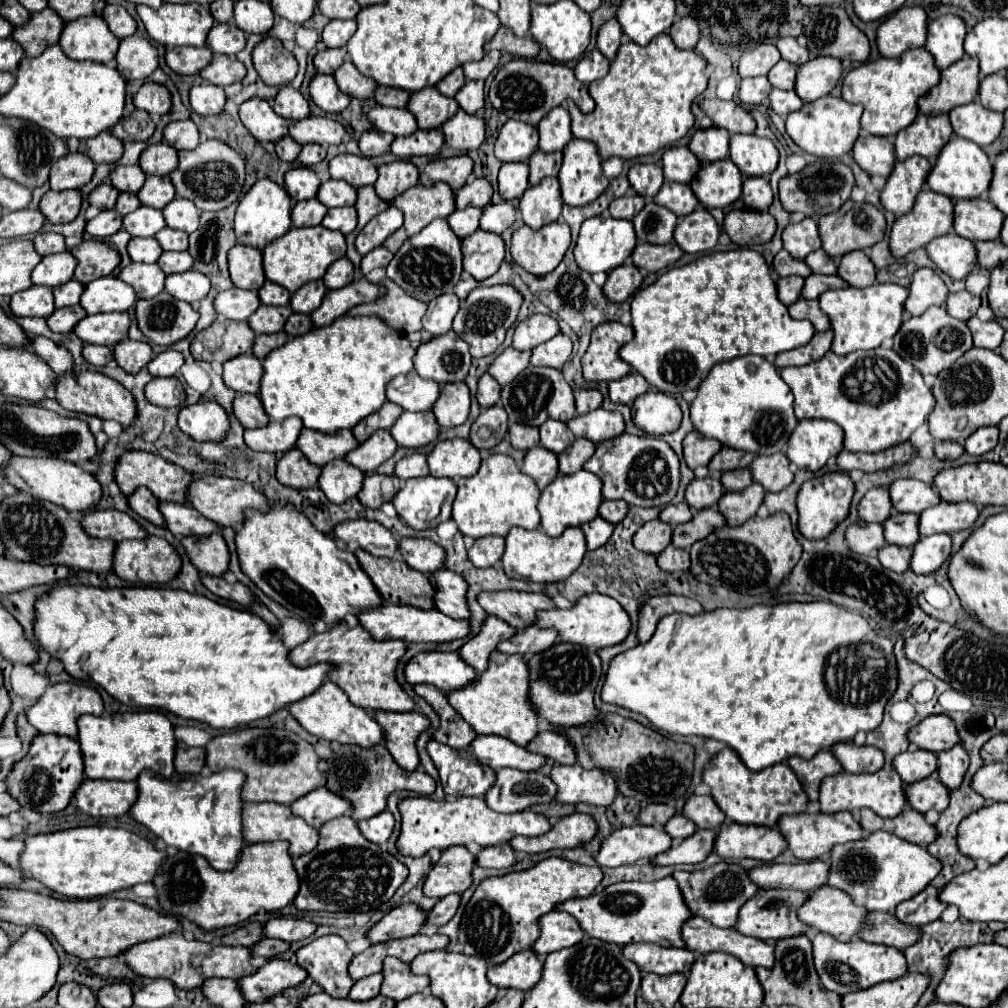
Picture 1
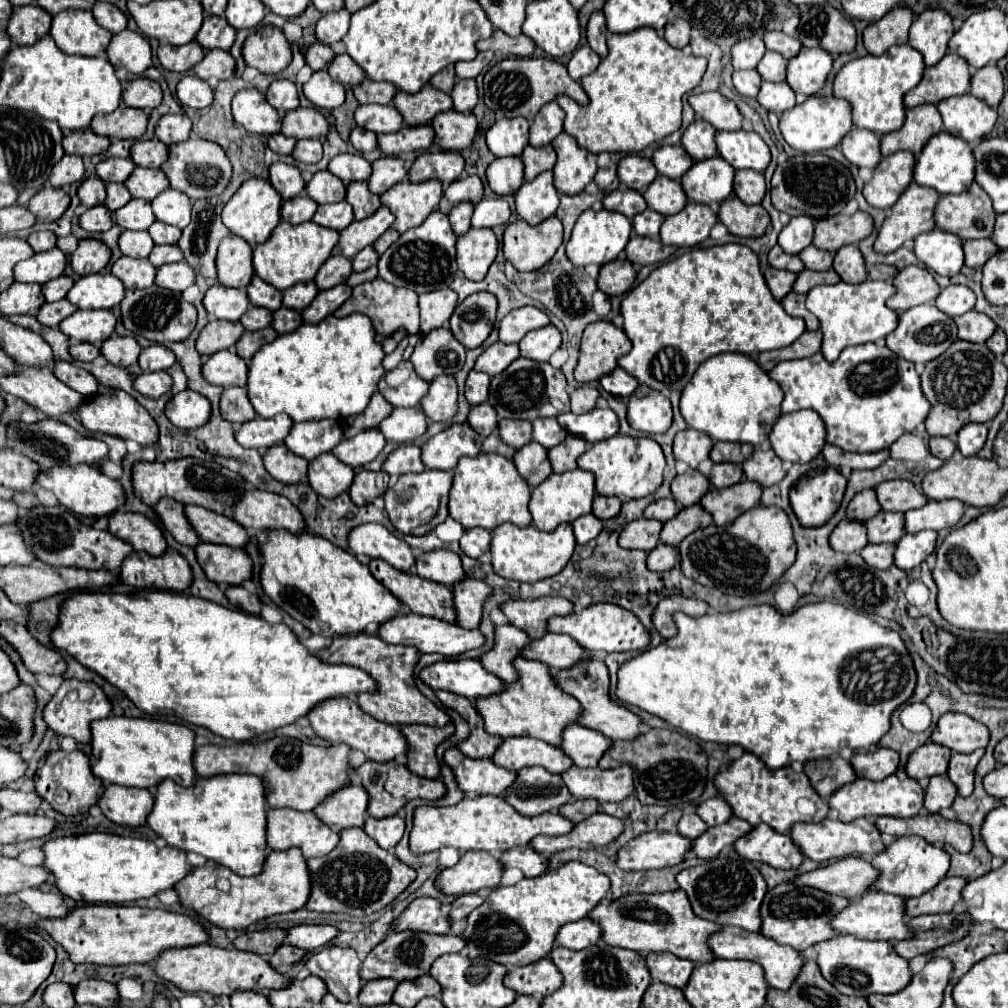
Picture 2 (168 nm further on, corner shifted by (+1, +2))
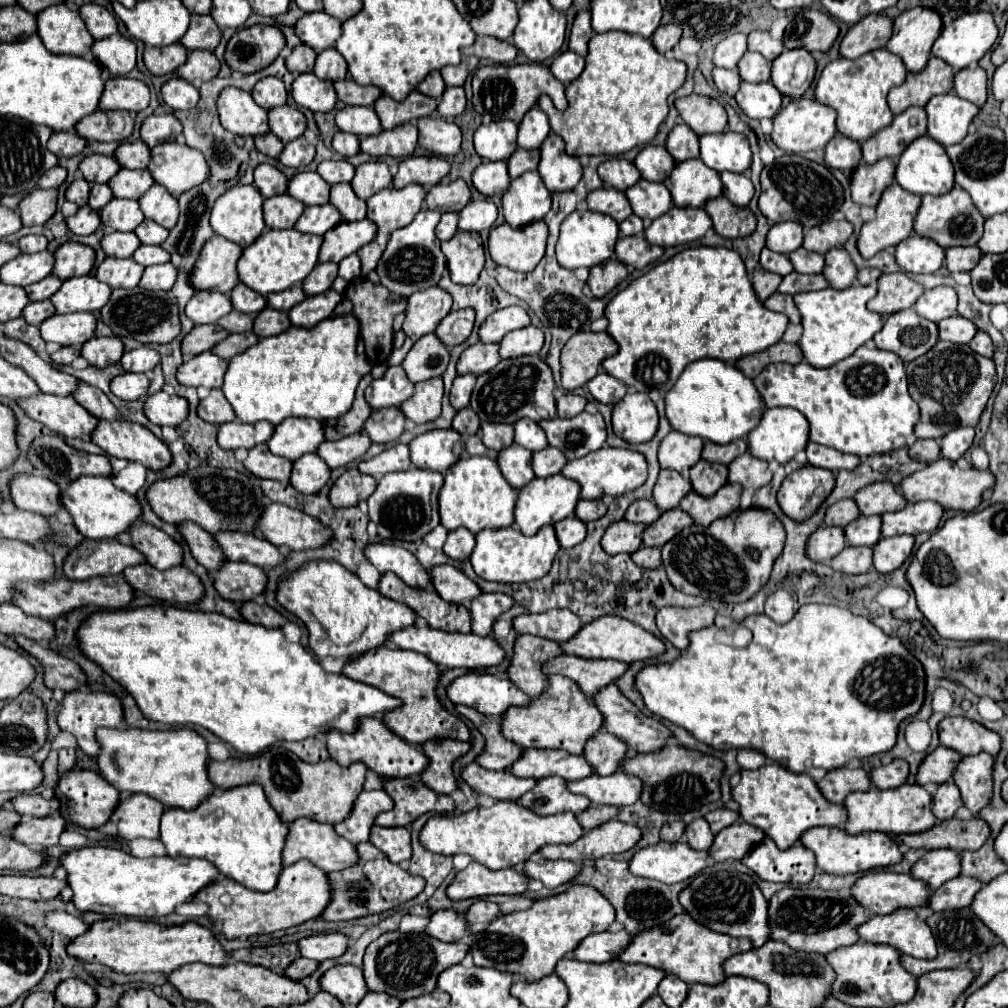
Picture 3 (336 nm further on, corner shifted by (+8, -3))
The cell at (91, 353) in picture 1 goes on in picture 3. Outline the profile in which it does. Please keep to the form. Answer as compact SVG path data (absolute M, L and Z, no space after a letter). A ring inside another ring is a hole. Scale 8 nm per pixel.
M62 346L58 352L54 352L50 358L56 362L56 364L70 364L74 358L78 358L80 352L72 346Z

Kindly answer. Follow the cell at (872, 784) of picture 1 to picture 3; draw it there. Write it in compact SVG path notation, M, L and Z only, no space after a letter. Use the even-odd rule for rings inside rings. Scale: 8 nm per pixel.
M904 784L896 790L878 790L870 788L868 792L854 792L844 802L848 810L848 822L844 830L848 834L864 832L888 832L890 836L898 834L918 834L930 830L938 818L932 814L932 796L918 784Z

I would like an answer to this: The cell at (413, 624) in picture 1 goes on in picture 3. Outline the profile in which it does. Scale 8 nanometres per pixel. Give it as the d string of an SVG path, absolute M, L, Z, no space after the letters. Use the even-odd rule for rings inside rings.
M416 624L410 630L406 628L404 632L394 632L392 640L394 644L398 644L404 650L416 650L426 654L432 662L436 662L438 666L452 670L452 668L468 668L468 670L478 670L478 668L490 668L490 666L498 666L504 662L506 652L504 648L492 638L482 638L476 634L450 634L450 632L442 632L442 630L432 630L426 624Z

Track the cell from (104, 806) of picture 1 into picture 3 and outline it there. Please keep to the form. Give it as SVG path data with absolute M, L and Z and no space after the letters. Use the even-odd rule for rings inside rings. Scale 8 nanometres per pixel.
M132 794L128 800L120 800L112 814L112 822L118 824L118 834L124 840L134 838L160 838L160 816L164 806L146 794Z

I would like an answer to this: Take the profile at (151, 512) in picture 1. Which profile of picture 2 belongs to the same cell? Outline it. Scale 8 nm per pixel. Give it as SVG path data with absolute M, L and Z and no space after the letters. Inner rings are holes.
M161 499L153 509L159 515L165 529L179 543L187 543L189 547L195 547L199 543L199 535L195 535L195 531L189 527L189 523L183 515L183 505L181 503L175 503L173 499Z

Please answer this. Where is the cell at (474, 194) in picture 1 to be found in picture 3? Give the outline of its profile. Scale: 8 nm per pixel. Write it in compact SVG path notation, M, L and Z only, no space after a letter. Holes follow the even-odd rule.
M464 180L436 184L426 192L426 206L430 210L452 208L460 210L470 202L470 188Z

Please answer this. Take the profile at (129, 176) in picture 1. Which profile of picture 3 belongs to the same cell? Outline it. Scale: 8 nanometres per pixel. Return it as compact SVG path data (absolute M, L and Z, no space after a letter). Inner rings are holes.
M92 154L92 156L86 156L82 162L80 162L80 172L84 176L86 182L94 184L94 182L108 182L118 170L120 170L120 164L112 158L112 156L104 156L104 154Z

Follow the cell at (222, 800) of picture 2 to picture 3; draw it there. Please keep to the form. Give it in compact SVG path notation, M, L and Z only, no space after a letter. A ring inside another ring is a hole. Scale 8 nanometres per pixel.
M246 784L212 794L196 810L166 810L160 834L168 856L206 858L224 876L240 882L242 886L258 892L270 892L276 888L282 872L282 850L288 826L268 804L262 788L258 784Z

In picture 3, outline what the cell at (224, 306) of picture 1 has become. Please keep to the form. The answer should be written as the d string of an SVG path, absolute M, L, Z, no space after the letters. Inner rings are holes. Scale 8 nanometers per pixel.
M194 292L192 300L186 304L186 316L194 324L212 324L220 316L226 316L232 310L232 304L226 294L220 292Z

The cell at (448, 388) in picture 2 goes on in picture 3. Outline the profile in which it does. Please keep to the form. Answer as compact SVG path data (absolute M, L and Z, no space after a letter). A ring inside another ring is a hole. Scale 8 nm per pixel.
M440 378L424 380L414 386L414 394L400 404L400 410L414 424L436 420L440 416L442 394L444 394L444 388Z

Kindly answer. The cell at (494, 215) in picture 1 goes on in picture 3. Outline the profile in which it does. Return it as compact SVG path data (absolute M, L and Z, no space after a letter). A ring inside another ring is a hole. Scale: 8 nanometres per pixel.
M490 200L468 202L460 212L458 228L468 232L480 232L484 228L492 228L492 224L496 222L496 216L498 216L498 208Z

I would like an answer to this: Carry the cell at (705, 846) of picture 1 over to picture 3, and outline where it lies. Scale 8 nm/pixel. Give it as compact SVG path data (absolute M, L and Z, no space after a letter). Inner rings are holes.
M736 822L734 826L724 828L720 834L716 834L712 848L708 850L712 860L722 862L722 860L742 860L752 848L756 848L766 834L750 826L746 822Z

